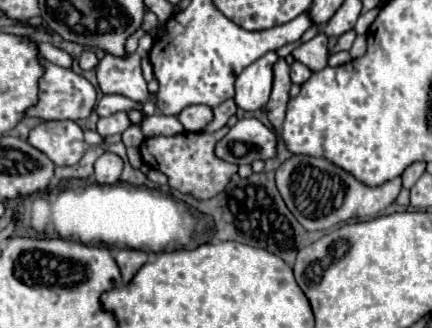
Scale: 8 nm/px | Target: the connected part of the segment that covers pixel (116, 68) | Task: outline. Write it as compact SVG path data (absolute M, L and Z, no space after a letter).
M146 33L139 40L136 53L130 53L128 57L112 57L112 53L104 53L96 67L100 89L144 103L148 99L148 89L140 71L140 59L148 57L153 44L153 38Z

